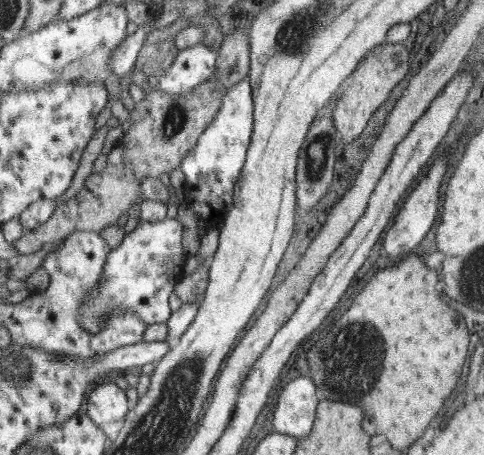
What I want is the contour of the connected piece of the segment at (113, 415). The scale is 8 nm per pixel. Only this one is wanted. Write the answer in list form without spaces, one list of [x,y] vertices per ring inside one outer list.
[[[114,380],[96,384],[86,397],[85,409],[98,425],[118,422],[129,413],[128,396],[124,387],[117,386]]]

